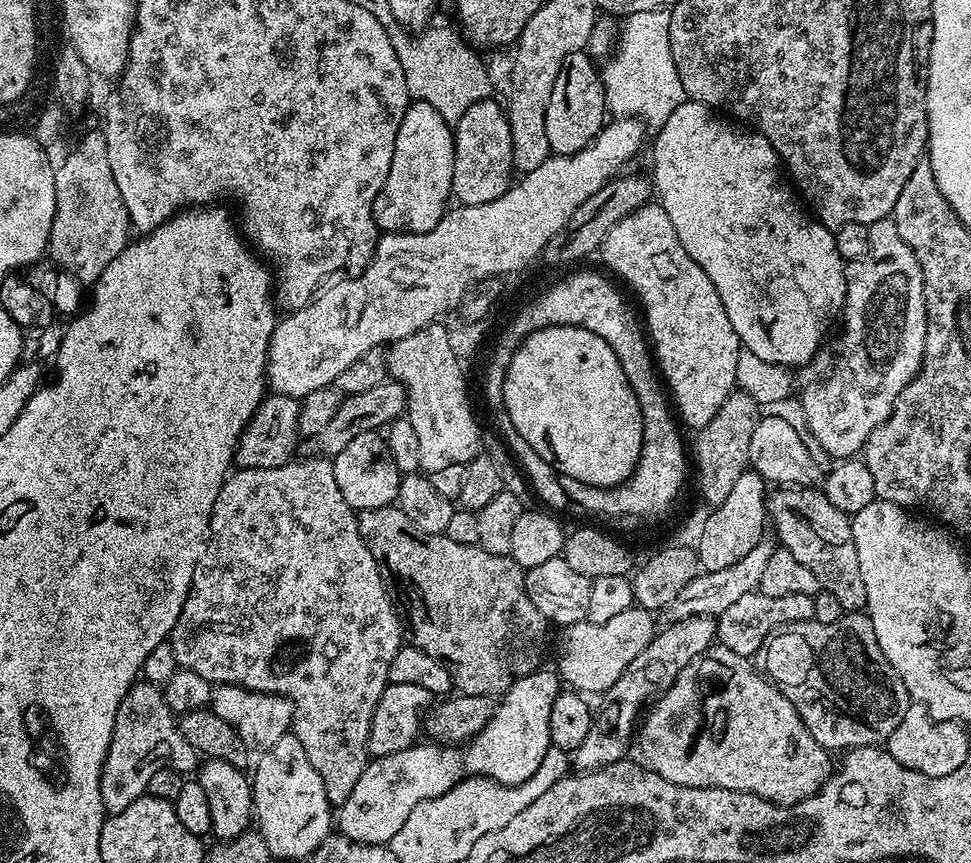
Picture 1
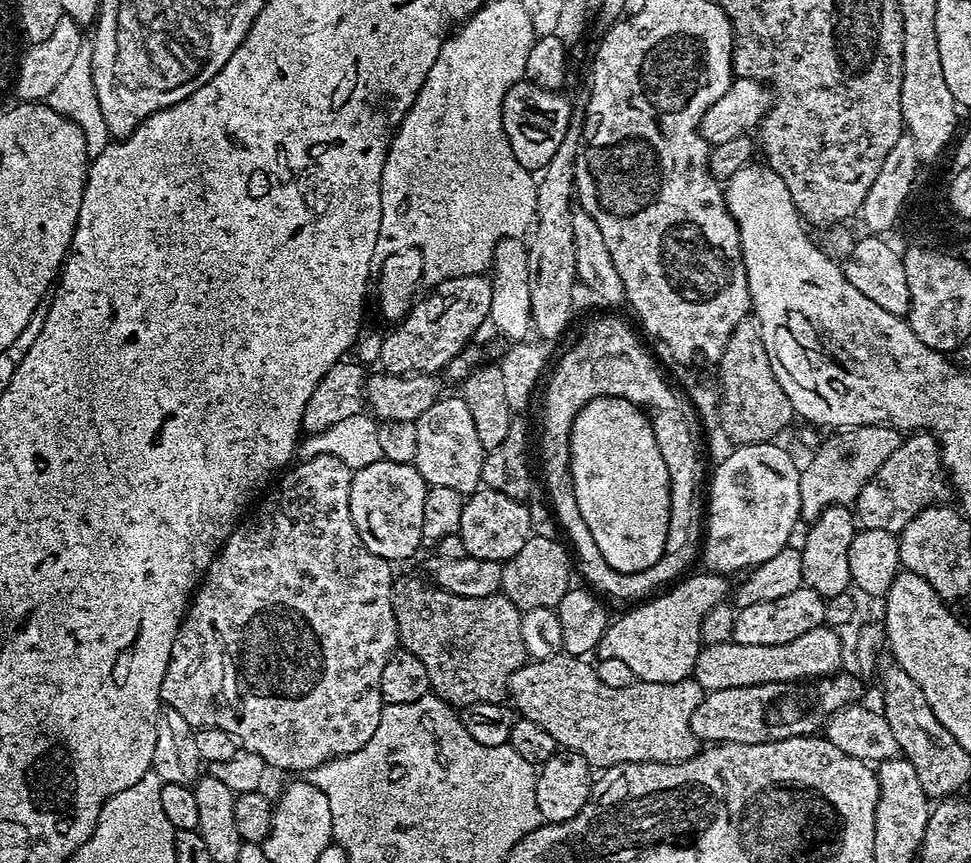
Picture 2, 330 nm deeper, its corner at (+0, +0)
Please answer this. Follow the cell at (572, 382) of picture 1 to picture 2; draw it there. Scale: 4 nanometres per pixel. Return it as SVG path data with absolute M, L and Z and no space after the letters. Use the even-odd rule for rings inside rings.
M600 396L596 400L590 401L587 406L577 414L575 422L572 424L572 476L573 492L577 498L578 510L581 511L582 518L590 528L598 548L602 550L602 556L614 570L623 572L642 572L648 567L654 566L663 558L668 548L668 527L670 526L670 510L672 509L672 479L668 473L668 466L662 456L662 450L656 441L656 430L651 419L646 417L645 409L631 400L623 400L621 396Z

